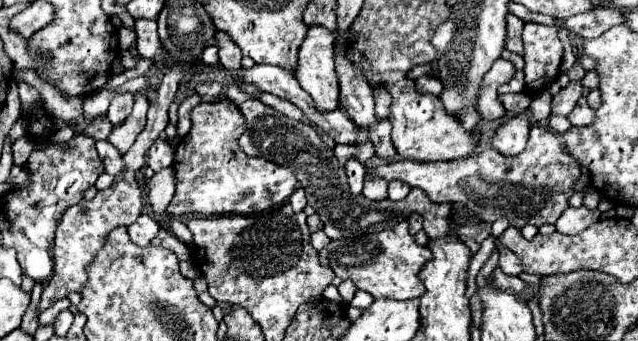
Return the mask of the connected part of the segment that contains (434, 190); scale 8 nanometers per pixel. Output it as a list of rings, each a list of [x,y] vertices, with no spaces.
[[[535,124],[529,132],[529,140],[527,146],[521,154],[517,156],[503,156],[493,148],[487,148],[479,154],[473,154],[469,158],[461,158],[461,160],[451,160],[451,162],[417,162],[417,160],[395,160],[389,164],[379,164],[375,168],[377,176],[383,176],[387,182],[391,180],[403,180],[407,182],[411,188],[421,188],[427,198],[431,198],[431,202],[461,202],[465,204],[469,210],[473,210],[483,222],[493,224],[499,216],[505,216],[509,220],[511,226],[523,228],[525,224],[555,224],[559,214],[563,214],[563,210],[569,206],[569,198],[573,194],[571,186],[573,182],[581,176],[581,168],[579,162],[575,162],[575,158],[571,158],[565,150],[563,144],[559,140],[557,134],[553,134],[549,128]]]

